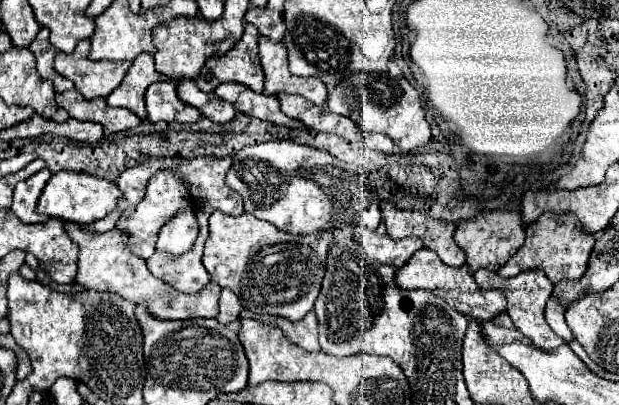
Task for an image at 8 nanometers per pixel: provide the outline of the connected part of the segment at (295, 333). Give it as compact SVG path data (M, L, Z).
M246 308L241 310L240 317L244 319L255 318L261 322L263 321L279 327L290 342L294 342L294 344L300 346L300 348L306 348L308 352L318 352L318 350L320 350L320 346L318 346L318 330L316 330L316 316L314 316L314 310L310 310L300 322L290 322L280 317L271 319L270 315L256 315L246 310Z

